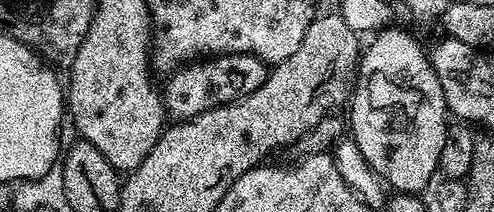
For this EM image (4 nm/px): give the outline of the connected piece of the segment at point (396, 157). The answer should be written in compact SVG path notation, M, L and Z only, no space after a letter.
M391 25L378 32L372 39L375 40L373 40L368 47L366 44L366 46L362 48L359 57L357 78L354 80L353 94L349 99L349 104L351 103L351 131L349 131L349 135L361 149L361 153L365 157L367 164L375 170L375 174L379 176L380 180L382 180L392 192L421 193L425 189L425 185L429 185L429 177L433 177L439 169L441 148L443 142L445 142L445 133L449 126L449 112L447 110L447 102L445 101L445 93L441 89L441 81L433 69L428 52L425 50L425 47L423 51L422 45L419 44L409 32L398 31L395 25Z

